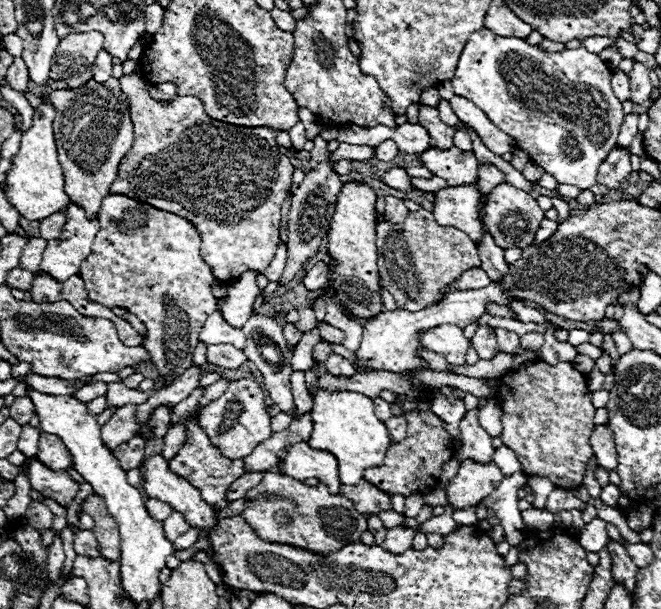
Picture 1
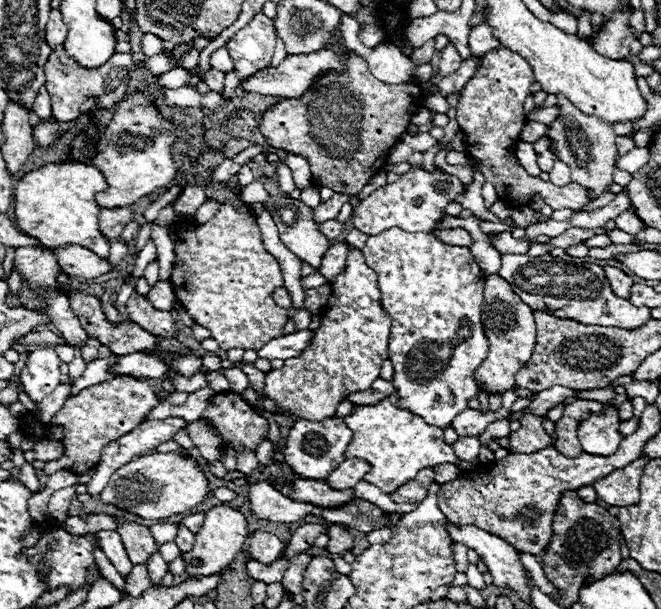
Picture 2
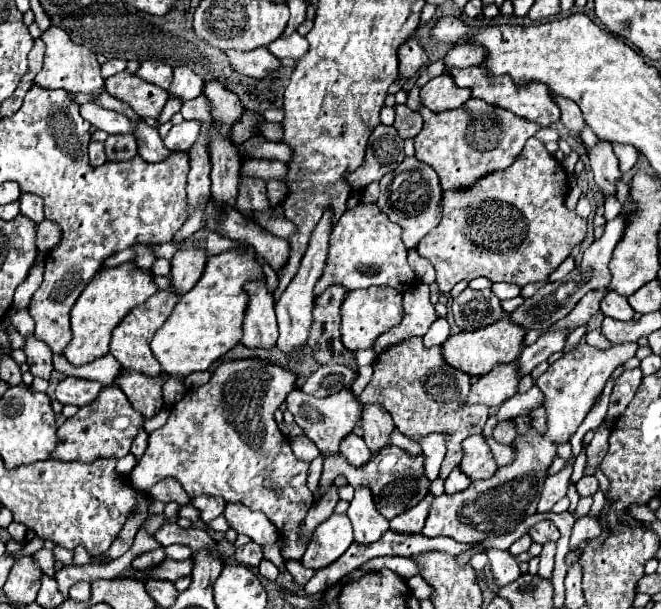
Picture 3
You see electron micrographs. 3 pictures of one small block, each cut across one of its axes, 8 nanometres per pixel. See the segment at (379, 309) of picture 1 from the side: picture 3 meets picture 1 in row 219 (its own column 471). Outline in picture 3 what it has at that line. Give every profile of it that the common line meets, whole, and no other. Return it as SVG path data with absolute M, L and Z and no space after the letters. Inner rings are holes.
M498 320L486 328L480 328L474 332L460 332L456 336L450 336L442 344L442 348L444 348L442 354L450 366L454 366L454 368L458 368L470 376L484 376L494 366L516 360L522 352L524 336L526 336L526 330L522 330L522 326L518 326L510 320Z

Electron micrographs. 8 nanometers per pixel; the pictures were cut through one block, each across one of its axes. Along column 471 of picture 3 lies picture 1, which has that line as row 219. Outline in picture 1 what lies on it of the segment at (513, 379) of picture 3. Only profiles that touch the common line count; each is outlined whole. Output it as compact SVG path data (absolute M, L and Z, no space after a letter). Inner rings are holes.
M386 196L384 202L386 202L386 204L384 204L384 218L388 218L388 220L394 222L394 224L406 220L406 216L408 216L408 208L404 206L404 200L402 200L402 198Z

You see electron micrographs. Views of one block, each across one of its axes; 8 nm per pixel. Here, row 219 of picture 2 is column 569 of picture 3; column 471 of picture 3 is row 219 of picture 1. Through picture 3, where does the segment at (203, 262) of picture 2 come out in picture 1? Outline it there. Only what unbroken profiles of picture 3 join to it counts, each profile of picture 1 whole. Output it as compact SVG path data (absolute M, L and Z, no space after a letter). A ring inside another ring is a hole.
M136 74L122 76L120 86L130 100L134 142L120 162L118 178L112 182L110 192L138 198L140 202L158 206L158 210L170 210L192 222L202 238L202 258L210 264L216 280L232 282L246 270L264 272L278 250L282 204L290 192L294 174L294 166L276 142L276 130L242 128L212 120L204 112L202 102L194 96L178 96L170 104L158 102L150 98L150 84Z

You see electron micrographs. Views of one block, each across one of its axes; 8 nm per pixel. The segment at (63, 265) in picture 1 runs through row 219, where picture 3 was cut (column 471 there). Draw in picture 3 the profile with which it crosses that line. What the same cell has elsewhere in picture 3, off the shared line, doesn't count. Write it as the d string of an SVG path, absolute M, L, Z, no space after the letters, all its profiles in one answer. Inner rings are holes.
M470 66L470 68L464 68L464 70L454 68L454 70L450 70L450 74L454 76L456 86L468 86L468 88L472 88L472 98L482 98L488 104L504 108L504 110L510 110L516 116L520 116L524 120L530 120L530 122L536 122L542 128L548 128L550 124L556 124L560 120L558 104L554 102L550 90L544 84L534 82L528 88L516 88L516 84L514 84L512 78L506 78L506 76L492 78L492 76L486 74L486 70L482 66Z

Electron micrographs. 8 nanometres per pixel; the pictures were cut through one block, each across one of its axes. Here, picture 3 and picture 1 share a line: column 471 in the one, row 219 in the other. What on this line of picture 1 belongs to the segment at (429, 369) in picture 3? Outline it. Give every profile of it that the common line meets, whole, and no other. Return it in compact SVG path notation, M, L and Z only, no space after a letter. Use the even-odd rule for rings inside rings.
M418 210L410 212L400 224L378 220L376 224L376 246L378 246L378 272L382 286L394 296L396 306L404 310L424 310L426 306L440 302L446 294L442 292L466 270L480 268L480 256L476 242L466 232L454 226L440 226L432 212Z

